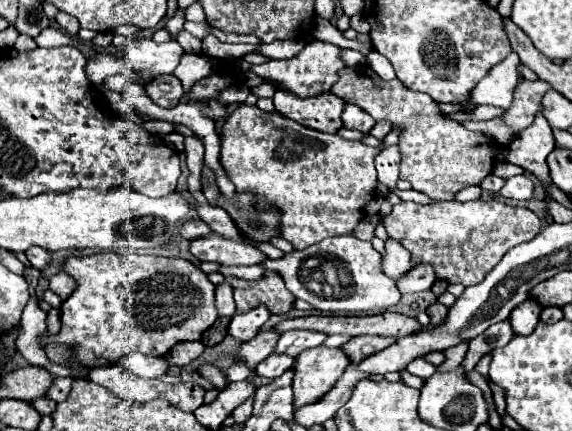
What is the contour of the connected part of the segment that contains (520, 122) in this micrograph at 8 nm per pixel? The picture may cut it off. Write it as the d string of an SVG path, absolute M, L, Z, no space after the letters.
M521 78L513 92L513 104L509 110L505 110L501 120L505 124L509 124L509 128L513 128L515 134L519 136L525 128L529 128L533 124L535 114L541 108L541 100L549 88L551 86L543 80Z

